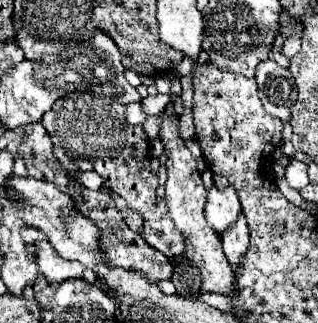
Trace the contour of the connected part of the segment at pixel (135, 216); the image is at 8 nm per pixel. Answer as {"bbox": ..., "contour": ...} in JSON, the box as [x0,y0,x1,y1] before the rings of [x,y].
{"bbox":[112,194,144,234],"contour":[[[114,194],[112,198],[114,198],[114,202],[118,204],[118,210],[122,212],[122,216],[124,216],[124,222],[130,226],[130,230],[132,230],[132,232],[136,232],[136,234],[140,234],[140,232],[142,232],[142,226],[144,226],[144,220],[142,220],[142,216],[140,216],[138,212],[130,210],[130,208],[128,208],[128,204],[126,204],[126,200],[124,200],[124,198],[120,198],[118,194]]]}

